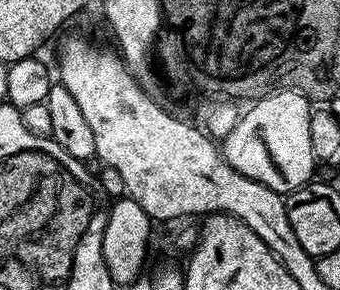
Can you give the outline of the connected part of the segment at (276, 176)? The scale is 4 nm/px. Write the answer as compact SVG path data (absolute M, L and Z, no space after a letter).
M280 89L276 92L267 94L266 97L260 97L254 102L255 105L251 110L244 112L240 116L239 121L233 127L233 131L229 131L229 135L222 138L221 141L221 152L223 158L230 163L232 167L236 169L241 175L249 175L249 179L253 179L257 183L265 183L265 187L269 187L273 191L277 191L281 194L295 193L302 185L308 184L316 176L315 173L315 141L311 138L311 109L313 109L312 102L308 101L306 97L295 93L291 89Z

